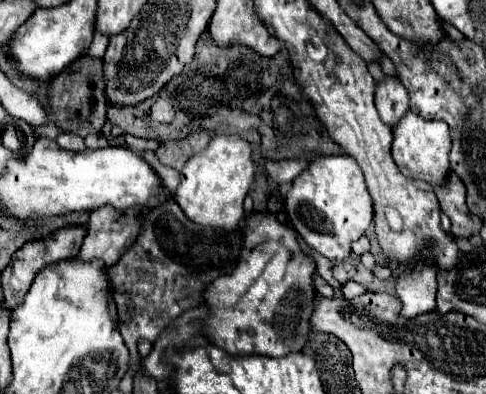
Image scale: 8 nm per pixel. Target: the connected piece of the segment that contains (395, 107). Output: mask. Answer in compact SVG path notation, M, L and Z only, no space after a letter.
M383 75L383 81L375 83L375 107L389 127L393 127L399 117L409 109L409 97L403 83L397 77Z

